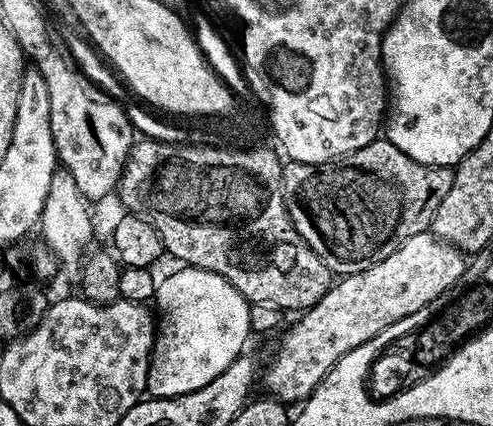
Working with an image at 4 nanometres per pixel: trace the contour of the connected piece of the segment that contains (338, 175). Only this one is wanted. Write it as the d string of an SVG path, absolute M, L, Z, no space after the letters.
M385 137L373 139L364 149L356 149L333 163L291 162L284 171L285 182L295 182L294 200L288 203L295 229L322 264L338 277L360 273L396 253L404 241L429 232L440 201L452 189L453 176L454 167L429 167L412 161Z

